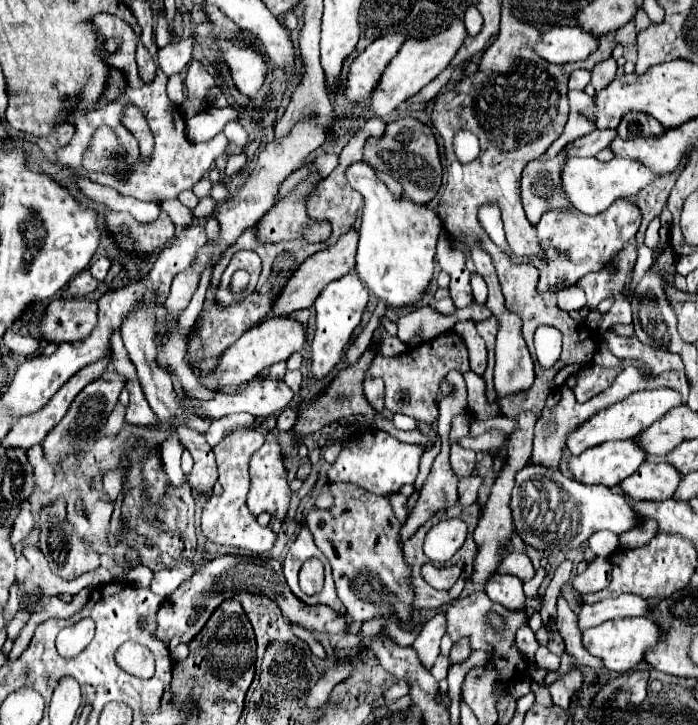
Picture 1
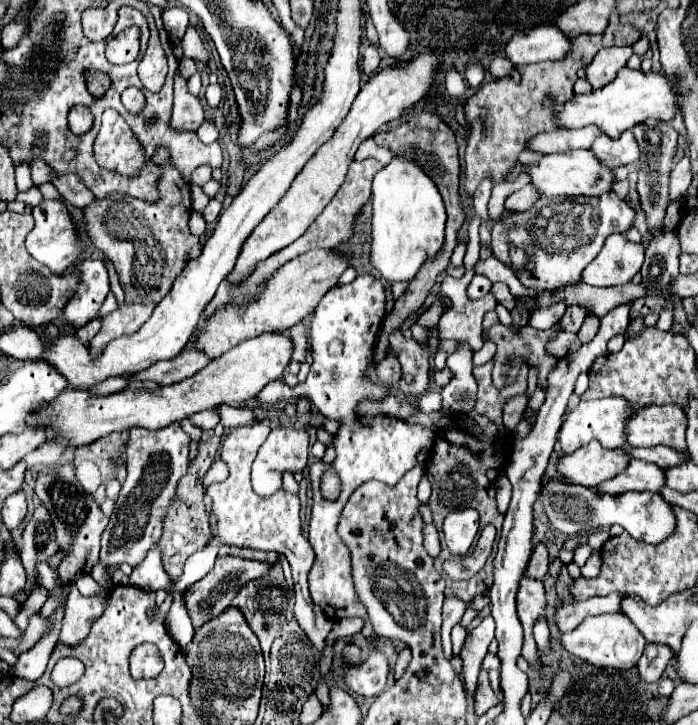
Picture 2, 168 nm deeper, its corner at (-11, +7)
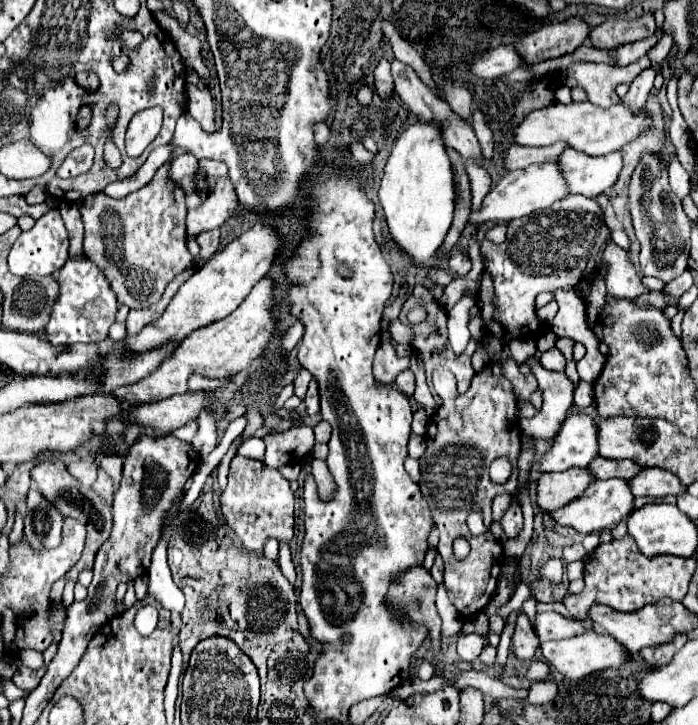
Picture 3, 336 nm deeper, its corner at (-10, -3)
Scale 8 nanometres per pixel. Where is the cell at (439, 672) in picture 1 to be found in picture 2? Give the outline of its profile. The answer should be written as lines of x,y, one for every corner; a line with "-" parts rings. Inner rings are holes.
457,624
457,626
451,630
451,638
453,638
453,654
457,656
457,654
461,652
463,644
465,644
465,638
467,638
467,630
465,630
461,624

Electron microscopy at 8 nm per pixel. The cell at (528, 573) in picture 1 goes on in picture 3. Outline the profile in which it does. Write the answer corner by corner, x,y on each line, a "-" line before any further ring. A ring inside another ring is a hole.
486,644
486,647
480,652
480,662
484,664
486,670
492,670
494,668
494,658
496,658
496,648
489,644

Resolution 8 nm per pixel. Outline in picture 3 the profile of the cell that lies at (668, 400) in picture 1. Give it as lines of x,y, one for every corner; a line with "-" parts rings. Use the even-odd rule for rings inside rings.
570,414
552,448
540,462
542,472
562,472
572,466
588,466
590,460
598,458
598,424
586,414

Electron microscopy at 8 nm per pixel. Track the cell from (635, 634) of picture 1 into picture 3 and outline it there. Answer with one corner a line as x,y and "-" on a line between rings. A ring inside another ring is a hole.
588,630
588,632
568,638
568,640
542,642
540,646
542,646
544,660
570,680
580,680
580,678
600,672
600,670
610,670
610,668
618,670
630,662
630,652
626,652
624,644
618,644
618,640
614,640
610,634
598,634
594,630

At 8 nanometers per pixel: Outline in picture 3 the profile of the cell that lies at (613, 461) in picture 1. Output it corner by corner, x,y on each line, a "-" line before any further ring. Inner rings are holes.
570,468
566,472
544,472
538,480
538,504
544,510
558,510
570,500
582,496
582,492
594,482
590,468

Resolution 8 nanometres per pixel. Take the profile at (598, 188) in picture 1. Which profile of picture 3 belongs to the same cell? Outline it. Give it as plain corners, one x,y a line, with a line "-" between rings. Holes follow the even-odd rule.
548,162
548,164
534,164
528,166
524,170
514,170
508,172
498,184
496,188
492,188
488,192
488,196
482,202
480,212
470,214
472,224
480,224
484,220
492,220
492,222
500,222
500,220
514,220
514,218
522,218
526,214
532,212
540,212
542,208
550,208
550,204
562,200
570,196
570,192
566,192
566,178
562,176
562,168
558,168
558,164

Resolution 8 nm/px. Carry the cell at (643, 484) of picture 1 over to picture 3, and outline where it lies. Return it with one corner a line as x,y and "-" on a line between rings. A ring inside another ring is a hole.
596,480
594,484
588,486
588,490
580,498
566,504
566,508
552,512
552,516
562,526
572,526
582,534
592,534
622,522
632,512
632,508
634,508
634,494
630,492
628,480

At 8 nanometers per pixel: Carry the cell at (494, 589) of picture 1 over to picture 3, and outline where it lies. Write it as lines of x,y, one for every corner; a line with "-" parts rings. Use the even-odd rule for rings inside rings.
520,608
516,618
516,630
512,636
512,650
520,660
530,660
534,658
536,648
538,648
538,636
534,634
526,612

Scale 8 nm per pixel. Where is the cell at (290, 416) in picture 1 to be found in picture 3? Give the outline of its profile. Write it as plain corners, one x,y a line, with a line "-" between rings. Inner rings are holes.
312,380
312,382
310,382
310,386
308,386
308,392
306,392
304,404
306,404
306,414
308,414
308,416
316,416
316,414
320,412
320,400
318,400
318,386
314,384
314,380

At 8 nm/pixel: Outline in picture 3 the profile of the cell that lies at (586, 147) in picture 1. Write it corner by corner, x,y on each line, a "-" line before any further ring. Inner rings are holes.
510,144
504,152
504,166
508,170
518,170
518,168
526,168
530,164
558,162
558,156
566,146
568,144
552,144
552,146
530,148
530,146
520,146
520,144

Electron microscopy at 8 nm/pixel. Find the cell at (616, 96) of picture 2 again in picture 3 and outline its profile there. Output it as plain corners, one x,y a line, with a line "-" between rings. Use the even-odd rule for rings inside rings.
572,102
572,104
550,104
546,108
534,110
526,120
514,130
514,142
522,146
548,146
556,142
566,142
570,148
580,150
590,156
602,156
620,150
624,144
636,140
652,126
652,116
646,108
638,112
624,108
622,102
610,108
598,108
590,102

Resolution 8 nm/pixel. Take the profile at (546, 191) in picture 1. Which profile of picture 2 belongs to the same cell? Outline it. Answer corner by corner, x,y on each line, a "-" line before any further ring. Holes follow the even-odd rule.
531,186
527,188
521,188
519,192
511,194
507,200
505,200
505,210
507,212
519,212
519,210
527,210
527,206
531,206
531,202
535,202
539,196
531,190

